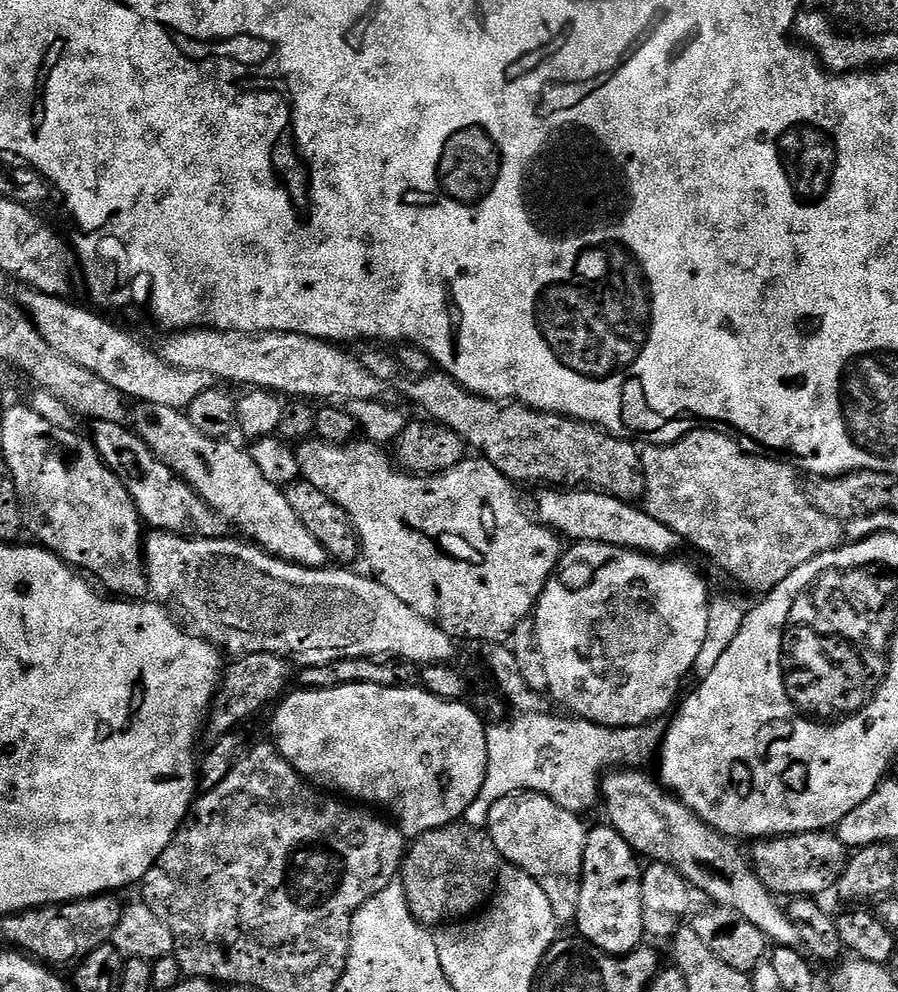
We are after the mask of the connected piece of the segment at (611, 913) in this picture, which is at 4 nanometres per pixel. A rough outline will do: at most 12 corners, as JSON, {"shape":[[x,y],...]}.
{"shape":[[592,828],[575,927],[625,956],[645,943],[638,854]]}

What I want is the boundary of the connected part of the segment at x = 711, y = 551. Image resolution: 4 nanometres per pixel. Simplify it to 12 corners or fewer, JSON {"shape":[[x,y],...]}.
{"shape":[[696,428],[644,511],[752,592],[845,543],[791,463]]}

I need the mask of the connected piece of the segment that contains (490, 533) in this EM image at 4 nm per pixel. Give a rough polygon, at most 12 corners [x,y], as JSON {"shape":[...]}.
{"shape":[[319,438],[300,475],[371,575],[457,641],[504,642],[562,560],[489,460],[405,474]]}

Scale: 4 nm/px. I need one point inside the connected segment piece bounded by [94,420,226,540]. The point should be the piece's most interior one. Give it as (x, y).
(167, 504)

